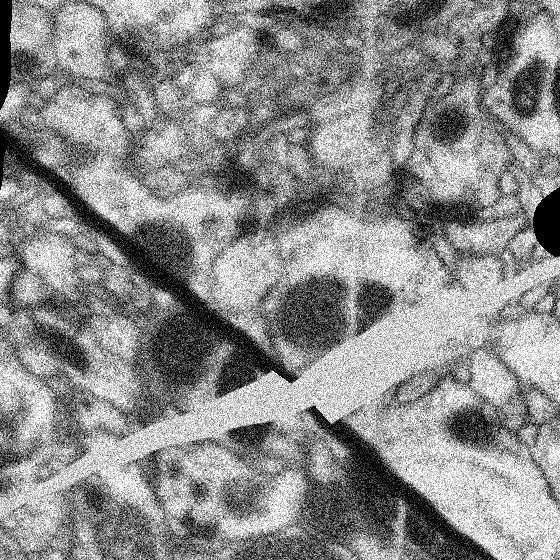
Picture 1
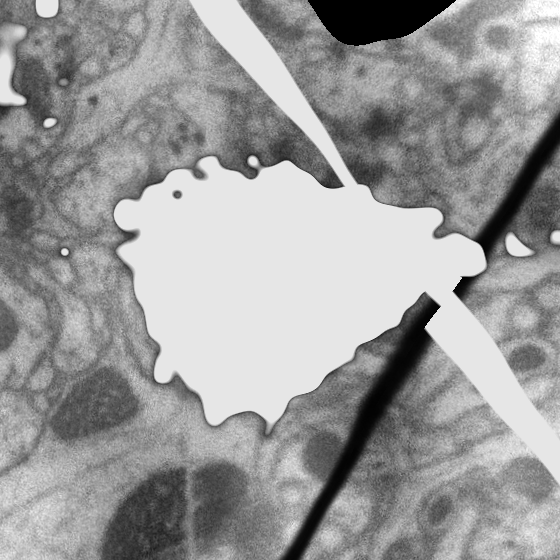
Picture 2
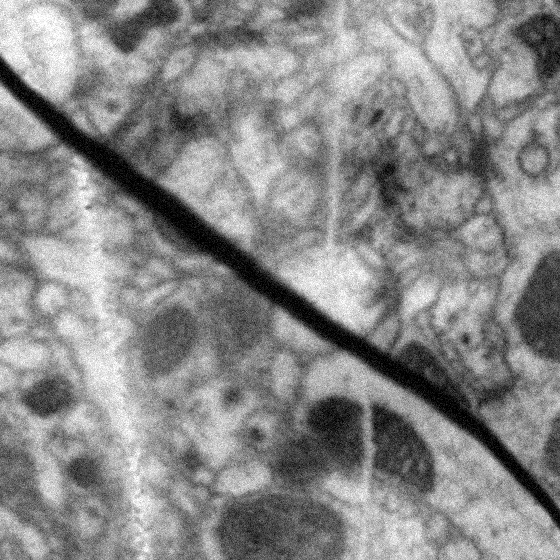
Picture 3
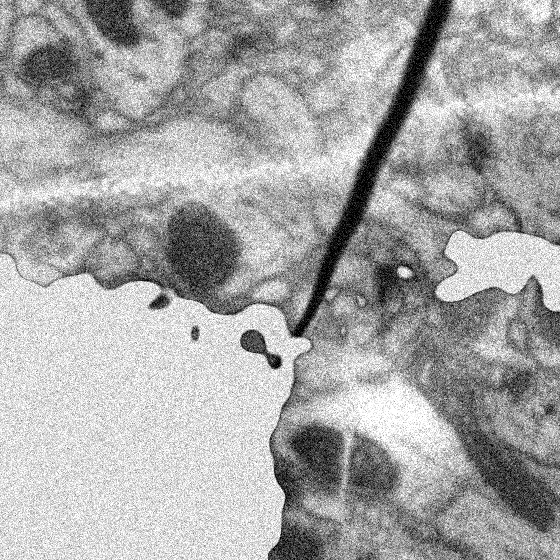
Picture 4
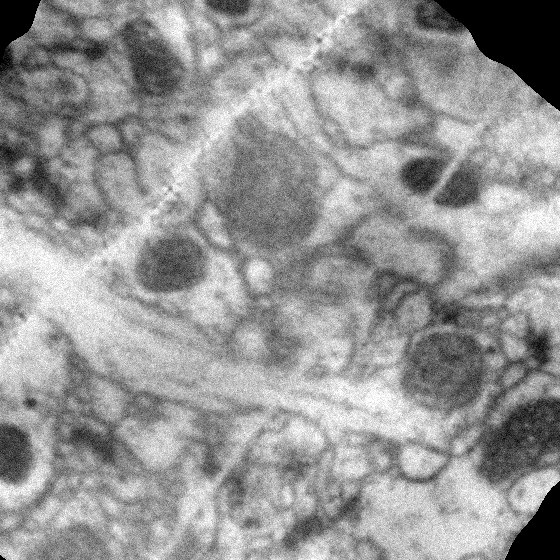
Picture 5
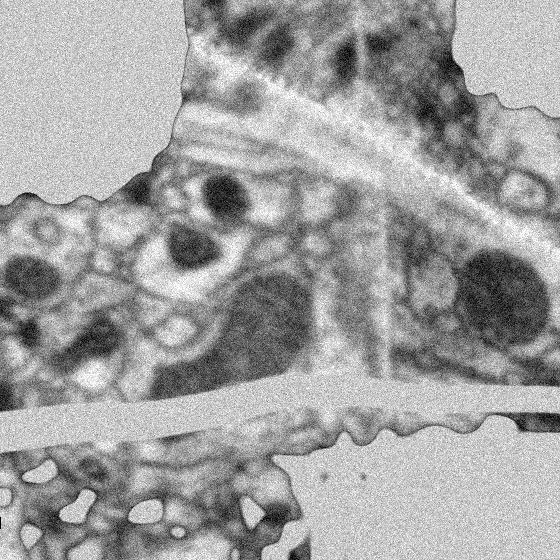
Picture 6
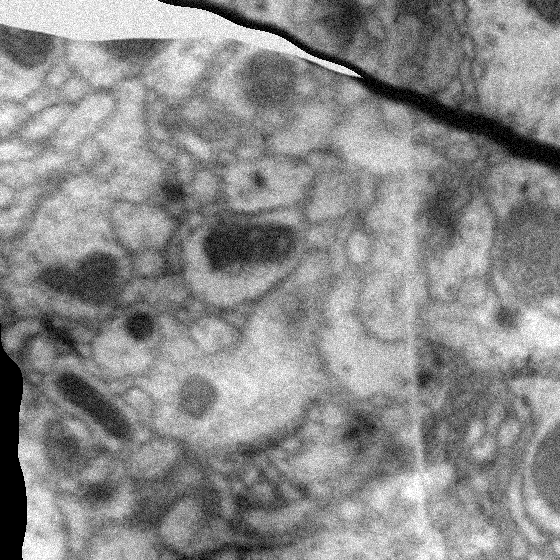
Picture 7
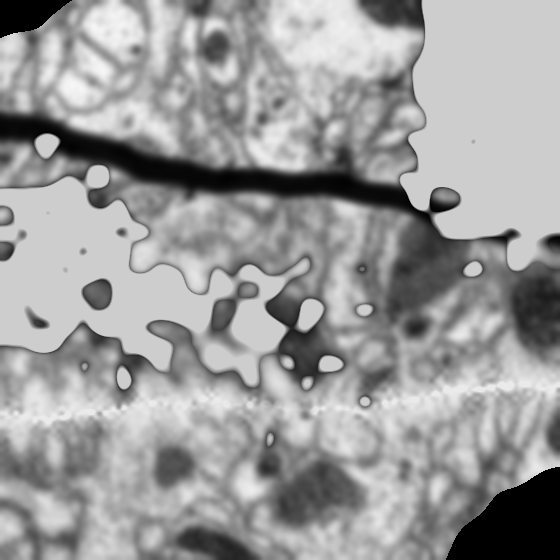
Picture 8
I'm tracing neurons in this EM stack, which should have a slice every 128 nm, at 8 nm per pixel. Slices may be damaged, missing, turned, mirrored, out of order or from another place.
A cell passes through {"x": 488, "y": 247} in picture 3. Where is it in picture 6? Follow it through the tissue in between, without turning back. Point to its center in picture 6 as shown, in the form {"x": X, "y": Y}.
{"x": 520, "y": 190}

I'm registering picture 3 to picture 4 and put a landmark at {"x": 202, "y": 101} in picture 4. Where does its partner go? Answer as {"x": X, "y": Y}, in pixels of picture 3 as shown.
{"x": 184, "y": 100}

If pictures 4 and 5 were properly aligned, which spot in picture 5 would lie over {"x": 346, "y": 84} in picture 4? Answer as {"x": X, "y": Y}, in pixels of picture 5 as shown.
{"x": 195, "y": 484}

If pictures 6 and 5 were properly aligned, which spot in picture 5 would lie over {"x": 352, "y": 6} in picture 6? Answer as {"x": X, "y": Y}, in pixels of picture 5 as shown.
{"x": 191, "y": 505}

